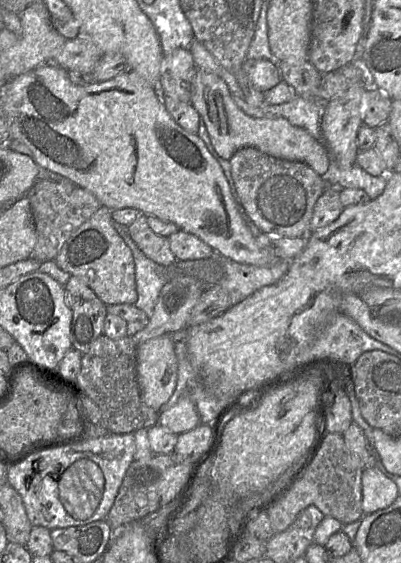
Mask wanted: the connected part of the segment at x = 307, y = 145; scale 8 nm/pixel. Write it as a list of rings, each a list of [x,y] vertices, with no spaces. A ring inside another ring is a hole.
[[[197,69],[192,82],[190,104],[197,110],[204,122],[212,145],[223,159],[230,160],[236,151],[254,147],[275,158],[298,161],[307,164],[318,175],[323,176],[329,169],[332,156],[324,143],[316,140],[305,129],[292,125],[282,117],[251,117],[234,103],[228,78]]]

